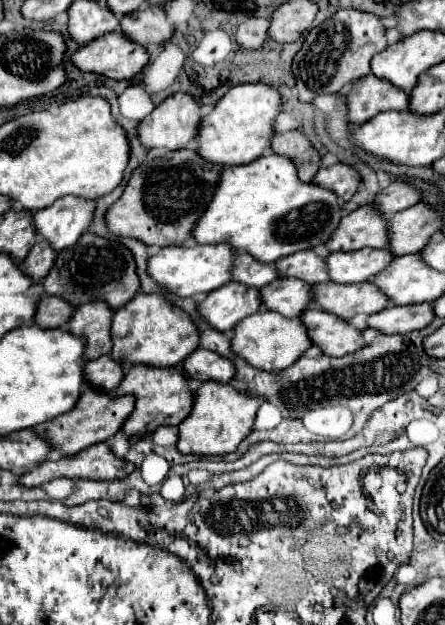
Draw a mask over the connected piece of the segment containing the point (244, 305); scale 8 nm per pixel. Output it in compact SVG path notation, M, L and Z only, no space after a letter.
M226 283L214 291L210 291L198 305L196 311L204 317L204 321L220 331L230 333L232 327L246 319L248 315L260 309L258 289L248 289L246 285Z

